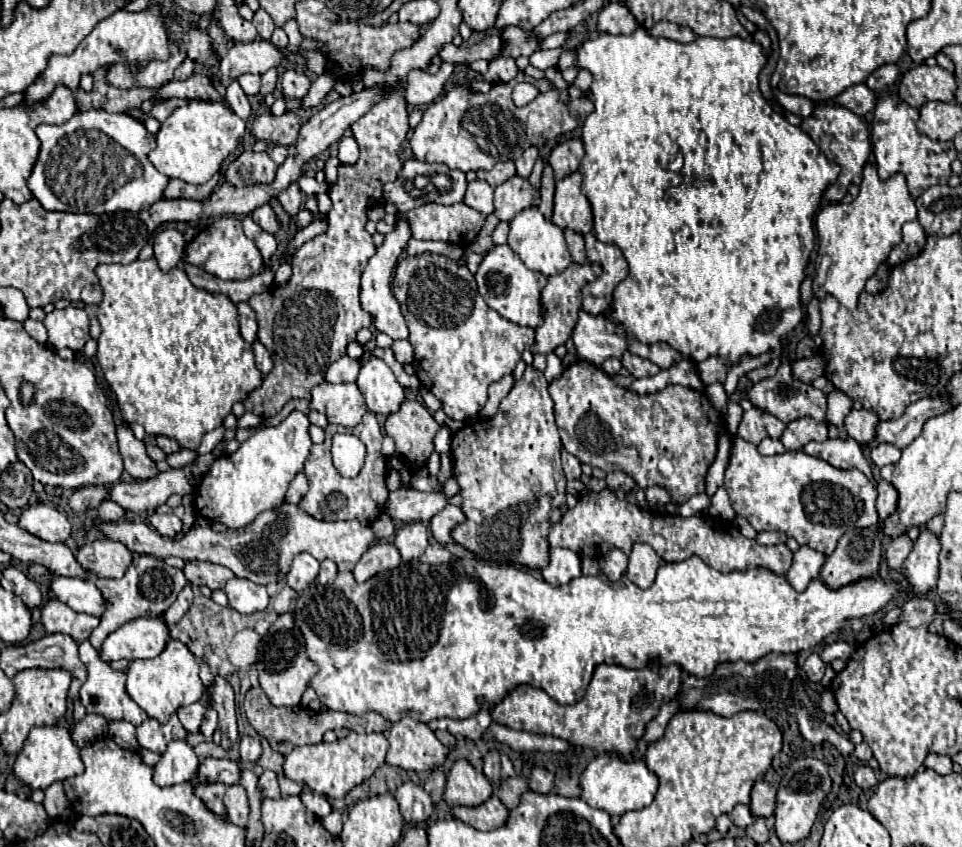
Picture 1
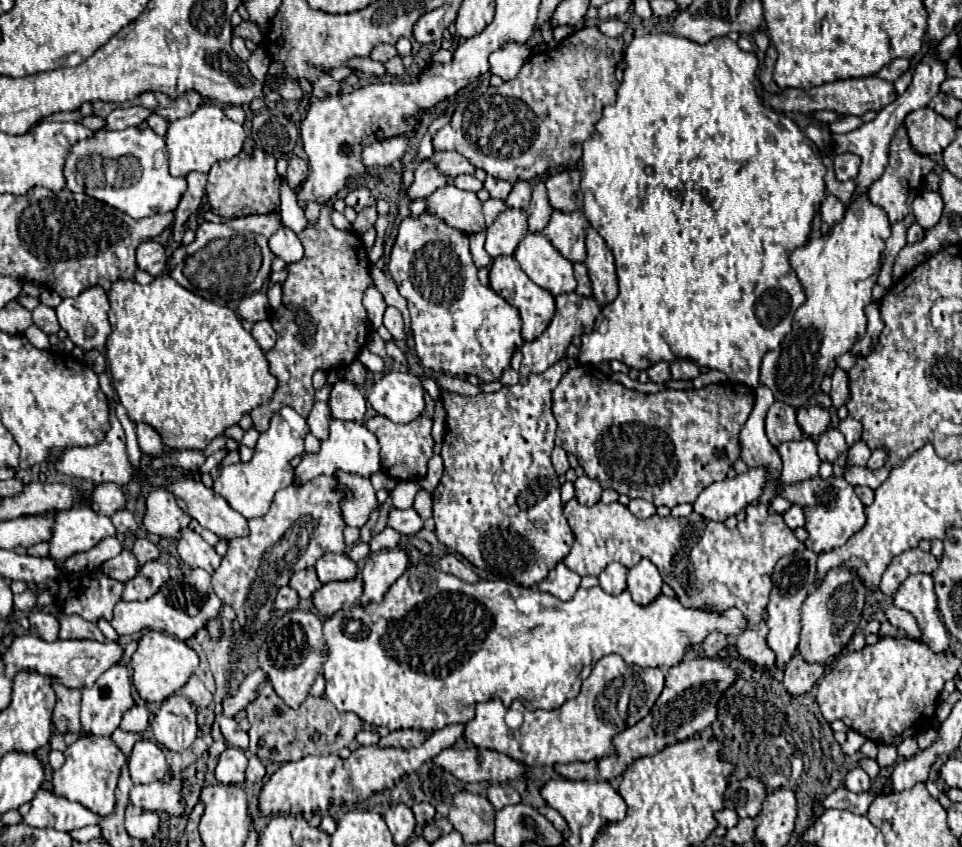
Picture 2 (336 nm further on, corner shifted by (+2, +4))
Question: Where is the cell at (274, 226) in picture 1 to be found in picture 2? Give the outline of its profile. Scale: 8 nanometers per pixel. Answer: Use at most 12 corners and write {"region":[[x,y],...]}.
{"region":[[287,226],[269,238],[269,248],[285,264],[303,258],[303,246]]}

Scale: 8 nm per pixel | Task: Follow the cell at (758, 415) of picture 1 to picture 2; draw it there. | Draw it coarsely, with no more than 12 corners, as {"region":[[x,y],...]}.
{"region":[[778,400],[767,411],[773,446],[803,440],[796,409]]}

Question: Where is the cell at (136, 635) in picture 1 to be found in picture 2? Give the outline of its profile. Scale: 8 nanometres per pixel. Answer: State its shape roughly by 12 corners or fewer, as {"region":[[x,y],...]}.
{"region":[[19,636],[7,678],[49,676],[89,688],[123,656],[119,642]]}

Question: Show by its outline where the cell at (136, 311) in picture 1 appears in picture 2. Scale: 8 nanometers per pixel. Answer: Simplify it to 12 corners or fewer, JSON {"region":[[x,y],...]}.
{"region":[[169,274],[109,290],[111,382],[203,450],[277,380],[231,308]]}

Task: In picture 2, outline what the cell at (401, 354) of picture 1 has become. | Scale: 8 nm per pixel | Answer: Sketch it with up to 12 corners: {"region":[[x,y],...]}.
{"region":[[387,306],[383,324],[395,340],[403,340],[403,318],[393,306]]}

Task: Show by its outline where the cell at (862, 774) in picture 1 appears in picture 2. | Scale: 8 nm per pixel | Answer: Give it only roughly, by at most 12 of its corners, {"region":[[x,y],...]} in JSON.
{"region":[[863,768],[845,776],[845,788],[855,794],[871,788],[871,778]]}

